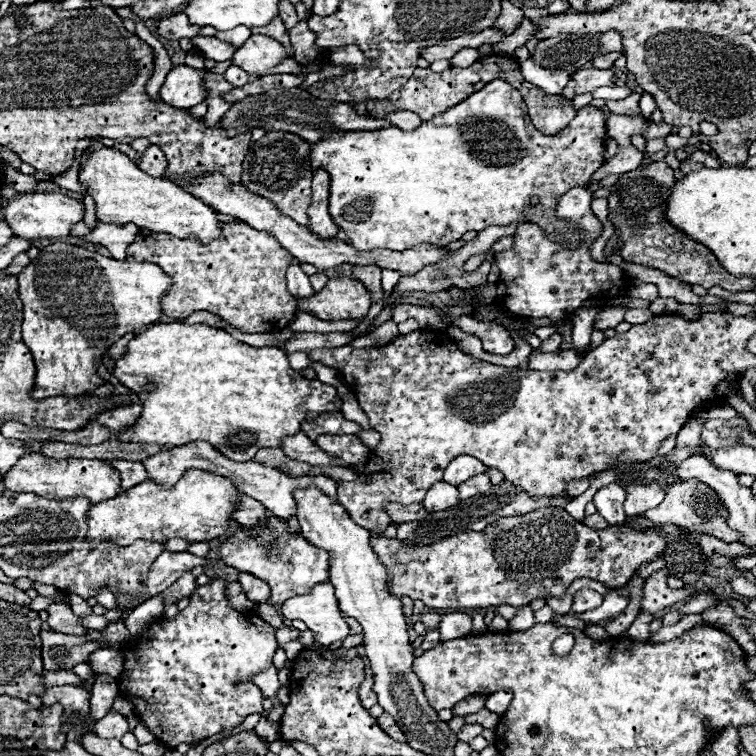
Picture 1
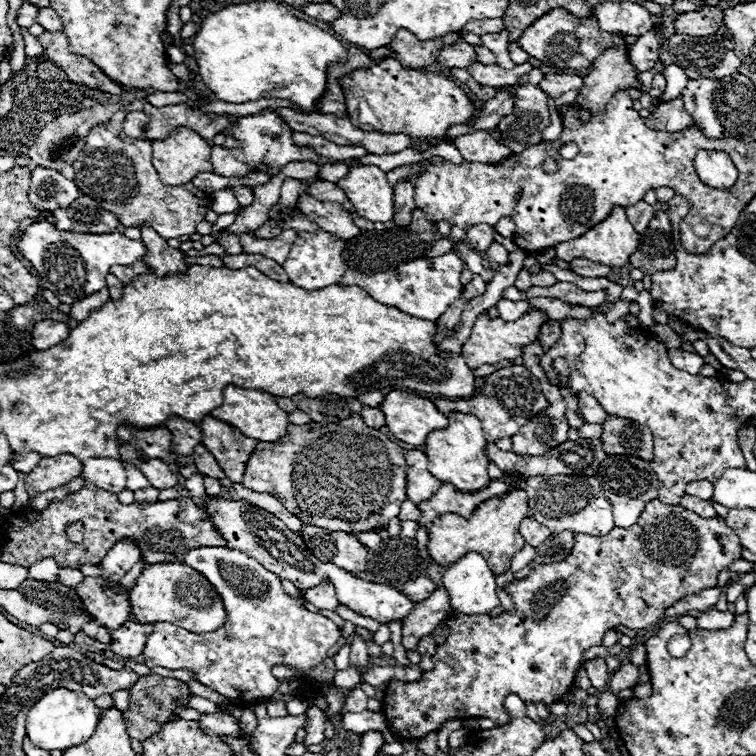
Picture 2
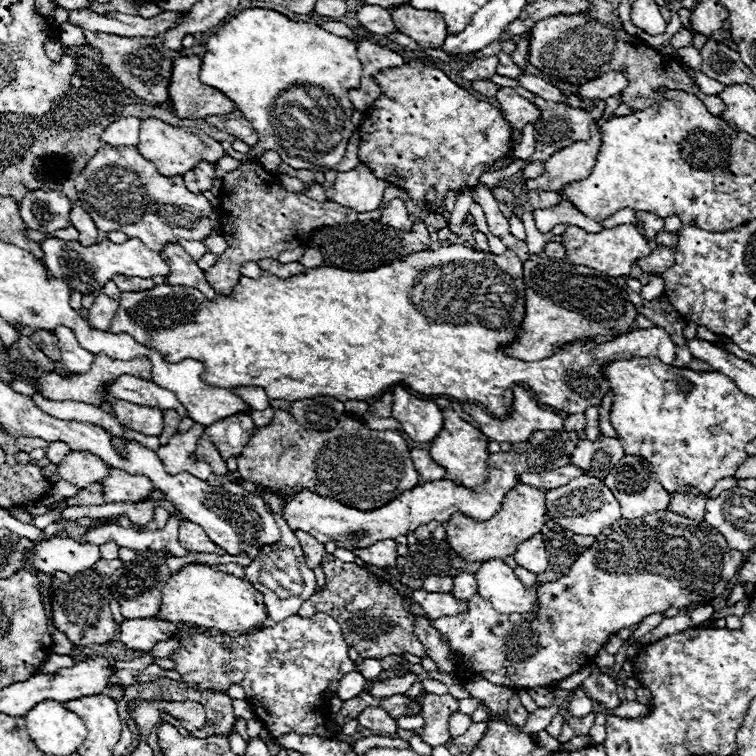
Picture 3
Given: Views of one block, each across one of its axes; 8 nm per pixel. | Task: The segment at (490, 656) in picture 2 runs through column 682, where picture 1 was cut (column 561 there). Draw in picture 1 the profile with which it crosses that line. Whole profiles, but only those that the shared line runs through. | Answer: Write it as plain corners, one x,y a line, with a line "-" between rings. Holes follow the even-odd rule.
542,508
524,516
500,518
486,526
482,532
466,530
454,536
446,536
428,546
408,546
398,538
384,538
374,534
370,544
378,552
388,574
388,590
394,596
410,596
422,600
428,608
488,608
488,606
526,606
536,598
564,596
568,586
576,578
590,578
616,590
628,584
640,564
660,558
666,540
656,530
636,532
626,526
610,526
606,530
594,530
576,522
564,508

